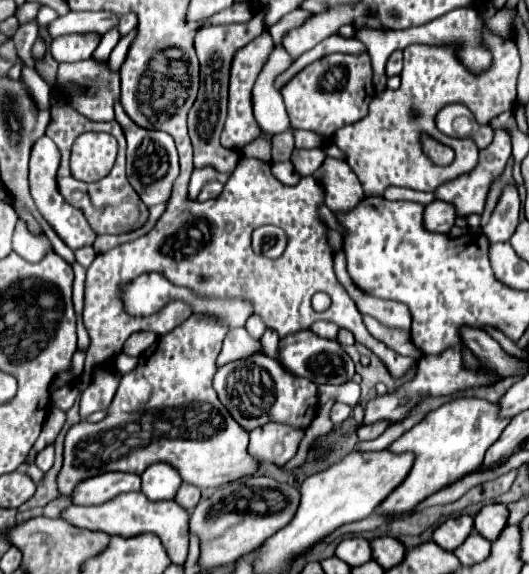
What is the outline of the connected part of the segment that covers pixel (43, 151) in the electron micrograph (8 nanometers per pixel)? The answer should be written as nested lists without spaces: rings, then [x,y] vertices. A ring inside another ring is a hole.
[[[48,136],[40,138],[34,144],[32,156],[30,156],[30,192],[32,192],[32,198],[34,198],[40,214],[48,220],[48,224],[56,230],[56,234],[64,240],[66,246],[70,246],[72,250],[78,250],[78,248],[84,248],[84,246],[92,246],[96,234],[88,226],[84,214],[78,212],[74,206],[70,206],[62,198],[62,194],[58,192],[58,184],[56,184],[58,166],[60,166],[60,152],[58,152],[58,148],[54,146],[54,142]]]

